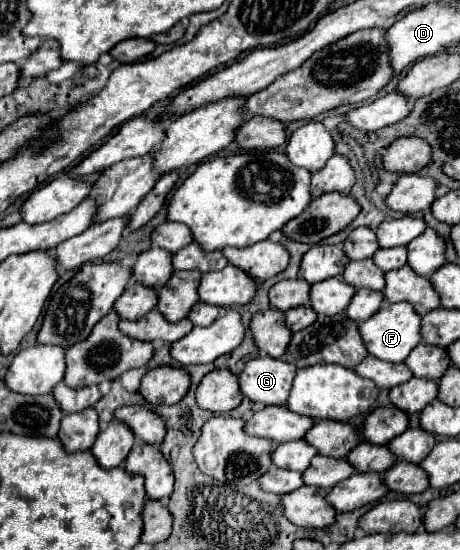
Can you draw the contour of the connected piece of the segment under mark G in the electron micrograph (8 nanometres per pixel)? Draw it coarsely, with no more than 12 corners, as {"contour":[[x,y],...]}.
{"contour":[[261,355],[239,375],[245,397],[285,405],[297,367]]}

